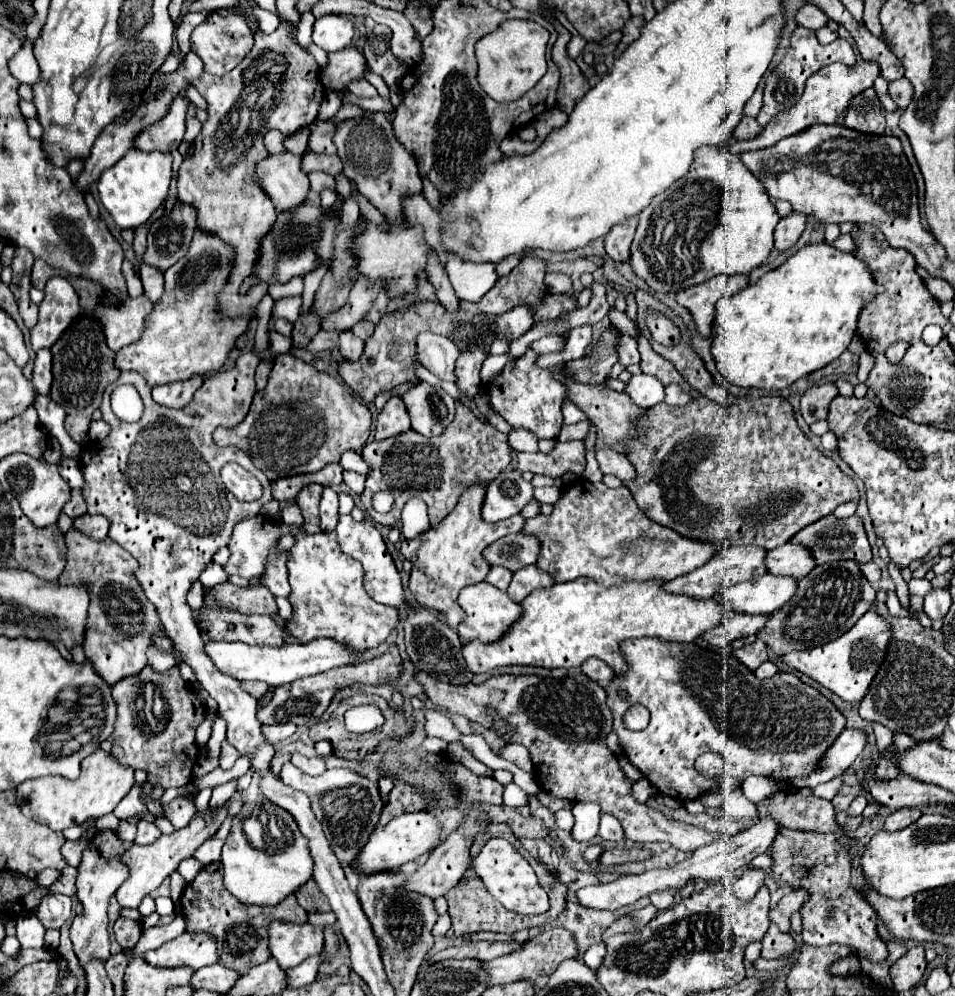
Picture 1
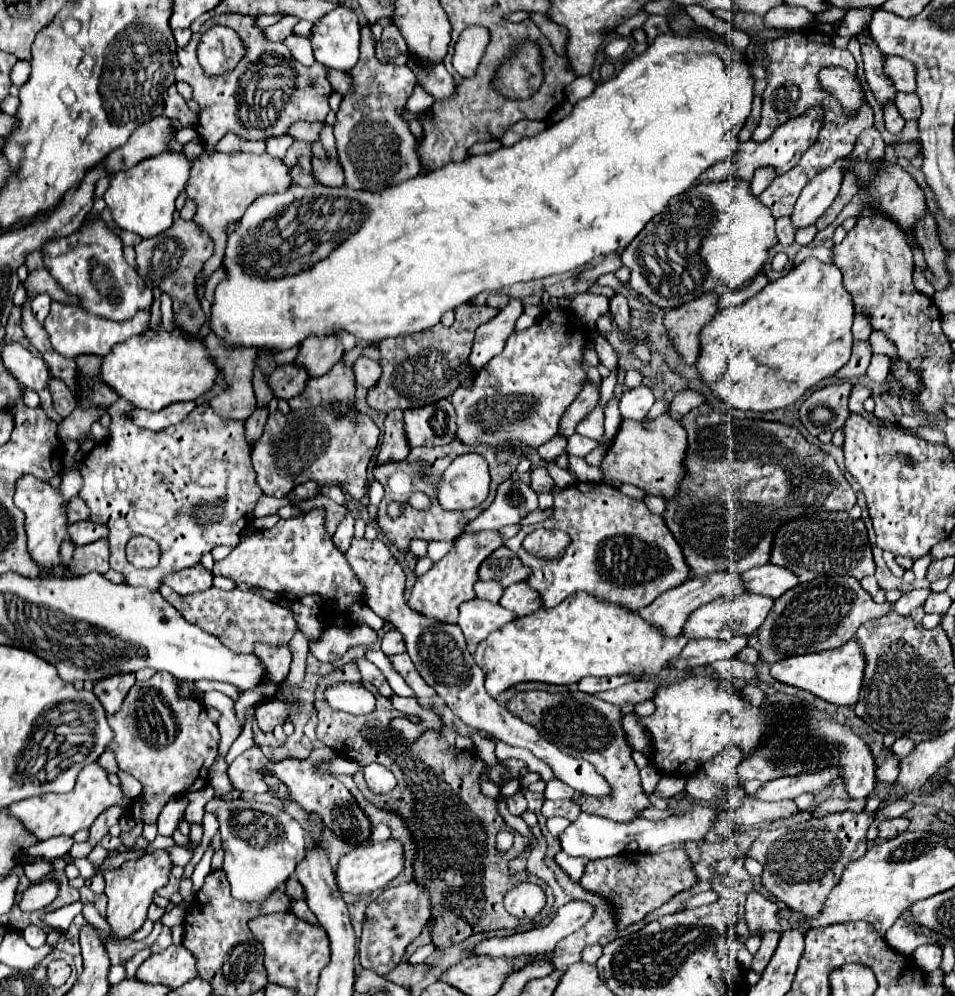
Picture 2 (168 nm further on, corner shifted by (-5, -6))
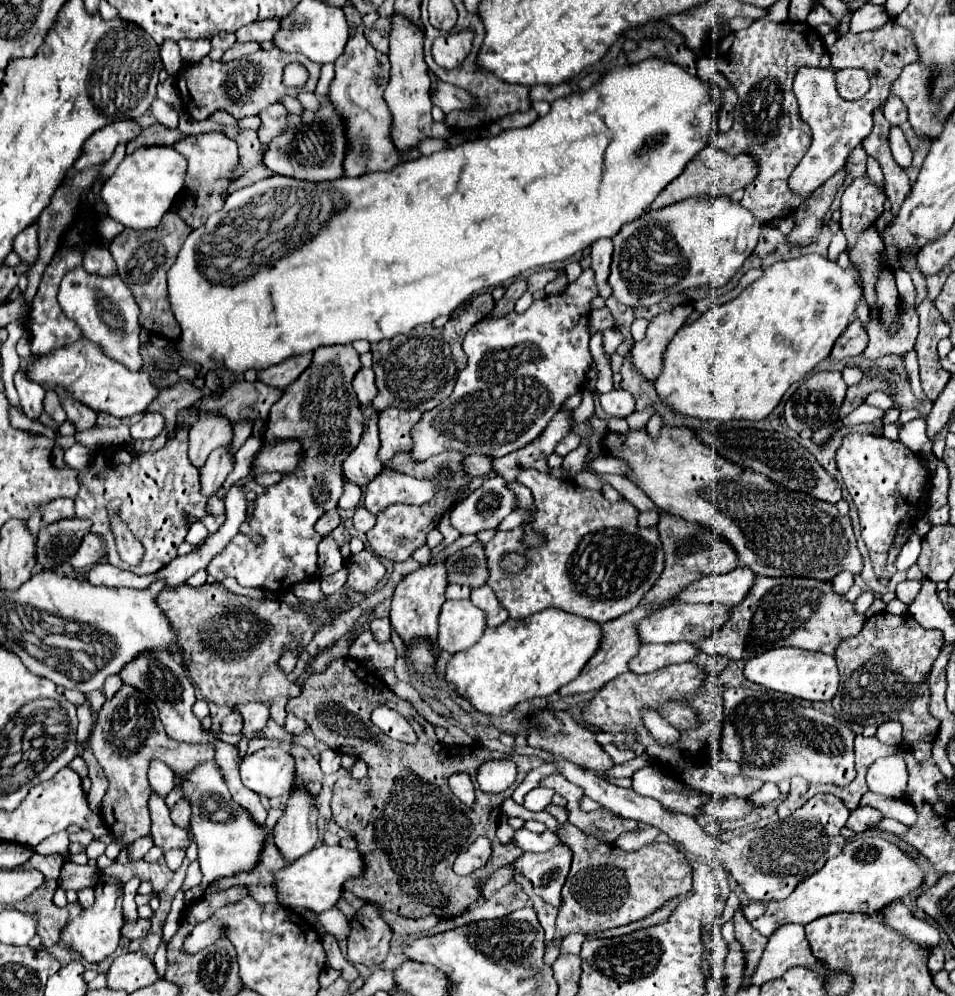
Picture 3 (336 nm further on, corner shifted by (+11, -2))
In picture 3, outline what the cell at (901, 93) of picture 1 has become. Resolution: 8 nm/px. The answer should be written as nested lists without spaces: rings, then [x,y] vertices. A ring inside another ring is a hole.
[[[890,95],[884,103],[884,117],[890,121],[890,125],[902,125],[908,119],[908,111],[904,109],[904,103],[900,97]]]

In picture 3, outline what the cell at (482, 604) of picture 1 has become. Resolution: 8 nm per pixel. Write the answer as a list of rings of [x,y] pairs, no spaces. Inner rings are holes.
[[[448,599],[440,611],[438,645],[442,651],[458,653],[472,647],[486,629],[486,615],[472,601]]]

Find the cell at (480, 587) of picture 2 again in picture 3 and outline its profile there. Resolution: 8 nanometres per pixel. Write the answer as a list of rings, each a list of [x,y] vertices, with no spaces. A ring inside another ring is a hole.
[[[448,585],[448,599],[470,599],[470,587],[468,585]]]

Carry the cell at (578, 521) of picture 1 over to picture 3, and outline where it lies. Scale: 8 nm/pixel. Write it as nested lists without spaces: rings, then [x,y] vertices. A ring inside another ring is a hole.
[[[528,471],[528,473],[520,473],[518,481],[520,481],[522,485],[526,485],[526,487],[532,491],[532,495],[534,495],[532,529],[534,529],[534,531],[542,531],[544,537],[546,537],[546,543],[544,543],[540,549],[528,549],[528,551],[524,551],[524,547],[520,545],[520,537],[524,535],[524,529],[522,529],[522,527],[516,527],[516,529],[512,529],[512,531],[498,531],[498,533],[494,535],[494,539],[486,543],[486,557],[488,557],[488,569],[490,569],[488,585],[496,591],[496,597],[500,599],[500,605],[504,605],[504,607],[508,609],[510,619],[526,619],[526,617],[530,617],[532,613],[538,613],[538,611],[542,611],[542,609],[558,607],[558,609],[564,609],[564,611],[568,611],[568,613],[574,613],[574,615],[580,615],[580,617],[586,617],[586,619],[592,619],[592,621],[598,621],[598,623],[606,623],[606,621],[610,621],[610,619],[616,619],[616,617],[632,611],[632,609],[642,601],[642,597],[648,593],[648,589],[656,583],[656,579],[660,577],[660,573],[662,573],[662,569],[664,569],[664,551],[662,551],[662,543],[660,543],[660,537],[658,537],[658,529],[656,529],[656,527],[644,527],[644,529],[638,527],[638,525],[636,525],[636,521],[638,521],[638,509],[636,509],[630,501],[620,499],[620,501],[614,501],[614,503],[612,503],[612,501],[604,499],[604,495],[602,495],[600,491],[590,491],[590,489],[578,487],[572,479],[554,479],[554,477],[546,475],[546,473]],[[508,551],[514,551],[514,553],[526,557],[528,565],[522,569],[520,575],[508,575],[508,573],[500,567],[502,557],[504,557],[504,553],[508,553]]]

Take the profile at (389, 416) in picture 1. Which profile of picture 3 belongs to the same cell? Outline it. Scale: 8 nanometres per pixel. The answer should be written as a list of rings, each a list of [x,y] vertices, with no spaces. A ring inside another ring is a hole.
[[[374,413],[368,421],[368,427],[358,443],[358,447],[344,461],[344,475],[348,481],[364,487],[368,481],[382,473],[382,461],[378,457],[380,439],[378,439],[378,413]]]

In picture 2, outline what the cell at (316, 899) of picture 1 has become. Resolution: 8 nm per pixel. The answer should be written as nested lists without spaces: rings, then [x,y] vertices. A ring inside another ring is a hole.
[[[290,877],[284,883],[284,893],[288,893],[288,897],[292,897],[292,899],[304,899],[304,889],[296,877]]]

